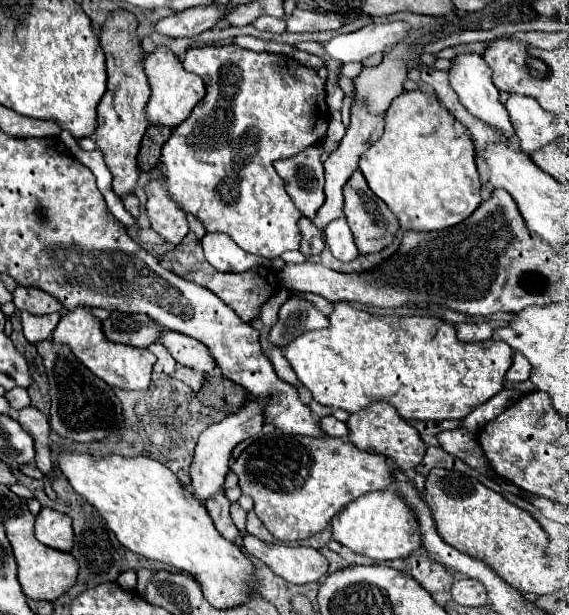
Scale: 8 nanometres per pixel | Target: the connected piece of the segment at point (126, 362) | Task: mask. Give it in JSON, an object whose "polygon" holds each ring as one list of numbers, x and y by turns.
{"polygon":[[76,307,62,315,58,327,54,329,54,341,66,343,72,353,100,379,104,379,112,387,120,389,148,389,152,365,156,363,156,355,148,349,138,349,122,343,110,343,102,331,102,321,90,313,86,307]]}

